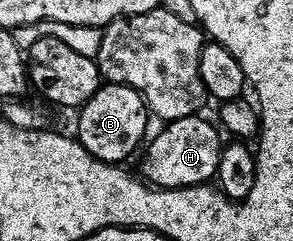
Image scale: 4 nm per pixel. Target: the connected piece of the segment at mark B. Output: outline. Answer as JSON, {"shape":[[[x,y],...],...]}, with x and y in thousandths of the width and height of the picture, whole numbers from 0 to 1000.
{"shape":[[[389,349],[341,353],[338,378],[307,415],[287,440],[266,444],[263,473],[270,473],[263,585],[321,656],[338,656],[348,672],[430,676],[430,656],[461,618],[471,627],[491,585],[488,552],[502,539],[509,461],[502,436],[488,427],[488,402],[454,365]]]}

